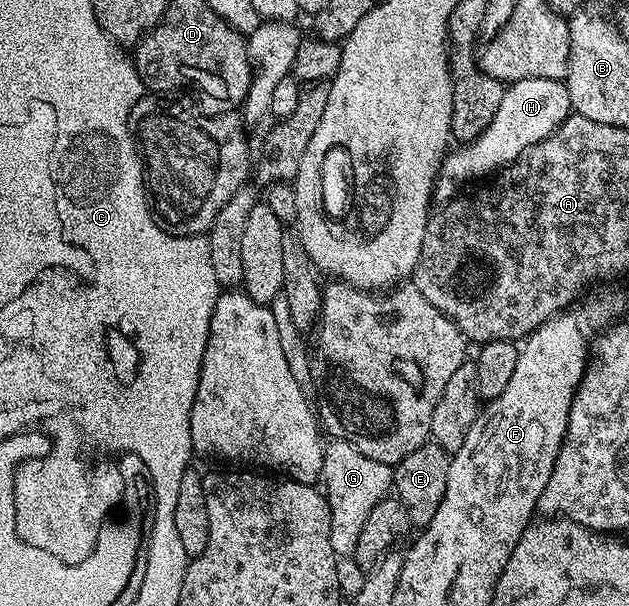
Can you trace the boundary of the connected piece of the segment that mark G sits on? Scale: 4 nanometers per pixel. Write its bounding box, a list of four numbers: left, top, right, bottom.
[320,440,394,558]

